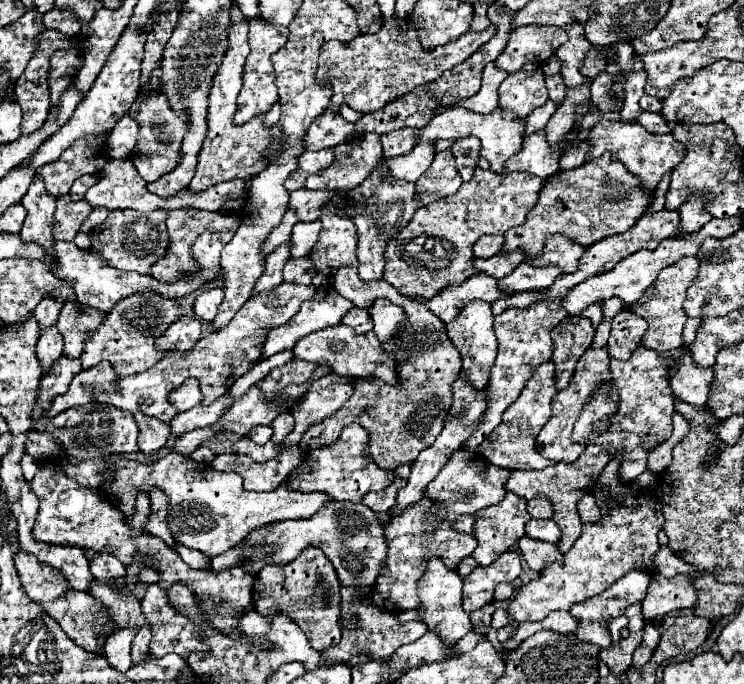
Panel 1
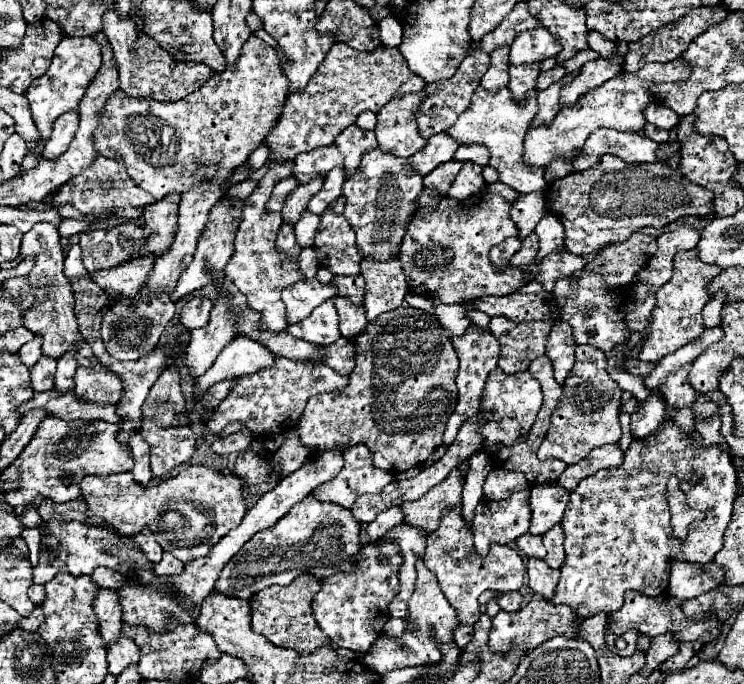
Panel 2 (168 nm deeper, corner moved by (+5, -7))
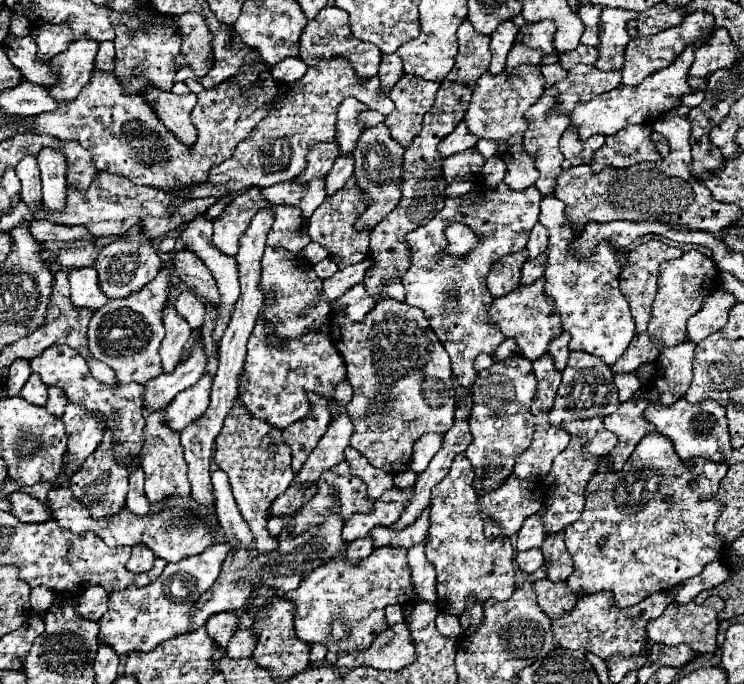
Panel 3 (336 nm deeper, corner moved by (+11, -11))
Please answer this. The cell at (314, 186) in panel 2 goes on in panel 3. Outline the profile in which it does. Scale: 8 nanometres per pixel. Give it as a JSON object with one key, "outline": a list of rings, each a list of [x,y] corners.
{"outline":[[[329,139],[325,143],[313,143],[309,155],[307,155],[307,167],[305,171],[293,179],[295,183],[309,183],[313,179],[325,179],[325,175],[329,173],[329,169],[333,167],[335,159],[337,159],[337,141]]]}

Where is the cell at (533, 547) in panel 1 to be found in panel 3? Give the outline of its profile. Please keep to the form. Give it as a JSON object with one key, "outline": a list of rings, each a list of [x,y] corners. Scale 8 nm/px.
{"outline":[[[539,579],[533,583],[533,589],[537,593],[537,603],[539,607],[553,619],[559,617],[561,613],[569,611],[575,607],[577,597],[569,591],[569,587],[563,581],[549,581],[549,579]]]}

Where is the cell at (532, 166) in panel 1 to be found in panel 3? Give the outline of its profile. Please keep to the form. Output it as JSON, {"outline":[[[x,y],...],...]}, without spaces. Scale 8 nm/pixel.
{"outline":[[[697,45],[685,47],[685,51],[675,59],[675,63],[665,67],[665,71],[653,73],[649,79],[645,79],[645,83],[641,83],[637,87],[619,85],[613,91],[597,95],[589,103],[579,103],[577,109],[573,109],[573,113],[569,115],[571,125],[577,127],[579,139],[589,139],[591,135],[613,135],[633,123],[651,125],[653,119],[657,119],[657,115],[663,115],[665,111],[671,111],[673,107],[681,105],[679,103],[681,95],[691,91],[691,87],[687,83],[687,71],[693,63],[693,49],[695,47]]]}

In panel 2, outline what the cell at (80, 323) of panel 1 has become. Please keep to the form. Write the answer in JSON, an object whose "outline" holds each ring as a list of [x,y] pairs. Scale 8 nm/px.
{"outline":[[[65,355],[63,359],[59,359],[57,363],[57,373],[55,373],[55,391],[61,391],[61,393],[67,393],[75,387],[75,359],[71,359],[71,355]]]}

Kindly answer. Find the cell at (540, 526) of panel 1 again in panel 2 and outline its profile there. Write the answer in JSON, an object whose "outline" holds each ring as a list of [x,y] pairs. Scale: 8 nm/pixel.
{"outline":[[[521,535],[517,539],[517,549],[525,555],[525,557],[537,557],[537,559],[545,559],[545,547],[539,535]]]}

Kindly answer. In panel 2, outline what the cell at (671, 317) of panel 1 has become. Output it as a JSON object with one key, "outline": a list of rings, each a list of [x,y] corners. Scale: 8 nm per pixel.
{"outline":[[[697,249],[681,251],[673,259],[673,279],[667,281],[657,295],[657,307],[651,317],[651,331],[647,341],[643,343],[643,349],[639,353],[641,361],[659,361],[683,345],[691,343],[703,333],[703,317],[701,311],[709,301],[709,283],[721,273],[723,269],[719,265],[707,265],[699,259]]]}

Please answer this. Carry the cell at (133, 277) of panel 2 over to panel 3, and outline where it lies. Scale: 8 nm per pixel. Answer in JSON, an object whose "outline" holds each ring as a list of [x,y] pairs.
{"outline":[[[93,267],[69,271],[69,283],[71,283],[71,303],[77,307],[101,309],[109,301],[101,287],[97,287],[97,271]]]}

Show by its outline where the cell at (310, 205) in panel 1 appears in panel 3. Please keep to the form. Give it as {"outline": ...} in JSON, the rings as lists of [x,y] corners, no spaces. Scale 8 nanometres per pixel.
{"outline":[[[339,155],[335,159],[335,165],[331,167],[329,175],[325,177],[327,197],[337,193],[351,179],[351,175],[353,175],[353,159],[351,159],[351,155]]]}

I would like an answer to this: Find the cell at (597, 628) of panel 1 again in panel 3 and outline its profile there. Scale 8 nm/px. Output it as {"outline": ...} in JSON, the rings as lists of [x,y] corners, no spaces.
{"outline":[[[707,597],[707,601],[703,605],[669,603],[669,607],[665,607],[665,613],[661,617],[649,621],[649,627],[647,627],[649,641],[665,643],[665,645],[685,643],[695,653],[711,653],[717,649],[717,645],[715,645],[715,635],[717,635],[717,627],[719,627],[717,613],[723,609],[723,605],[725,603],[721,597]]]}

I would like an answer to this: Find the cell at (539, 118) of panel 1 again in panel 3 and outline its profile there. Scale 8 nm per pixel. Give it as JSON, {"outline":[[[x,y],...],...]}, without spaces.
{"outline":[[[577,65],[569,71],[569,75],[555,85],[555,89],[559,91],[557,95],[557,111],[559,115],[565,113],[569,115],[573,111],[573,107],[577,105],[577,101],[591,101],[593,97],[611,91],[613,87],[617,87],[621,83],[621,71],[599,71],[595,65]]]}

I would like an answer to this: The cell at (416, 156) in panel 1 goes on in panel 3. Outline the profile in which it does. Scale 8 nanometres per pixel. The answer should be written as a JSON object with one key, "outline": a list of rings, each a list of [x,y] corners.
{"outline":[[[459,123],[459,127],[447,139],[441,141],[439,155],[441,155],[441,159],[447,159],[449,155],[455,155],[455,153],[471,149],[475,143],[477,143],[477,137],[467,131],[465,123]]]}

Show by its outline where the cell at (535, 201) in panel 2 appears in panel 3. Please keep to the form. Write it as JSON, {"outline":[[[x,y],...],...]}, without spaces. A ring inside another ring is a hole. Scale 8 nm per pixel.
{"outline":[[[477,183],[469,195],[463,195],[461,199],[447,199],[445,207],[427,225],[417,227],[407,235],[407,243],[411,247],[411,267],[401,279],[407,293],[405,303],[419,307],[425,313],[431,329],[449,353],[453,373],[463,387],[471,387],[475,383],[475,357],[479,353],[493,355],[497,343],[505,339],[499,327],[491,325],[487,315],[489,303],[493,301],[489,289],[485,287],[489,267],[499,257],[525,247],[533,225],[539,221],[539,201],[541,193],[533,185],[525,191],[513,191],[505,183],[499,183],[495,189]],[[453,221],[465,223],[481,235],[481,243],[463,259],[441,255],[447,245],[443,231]]]}

